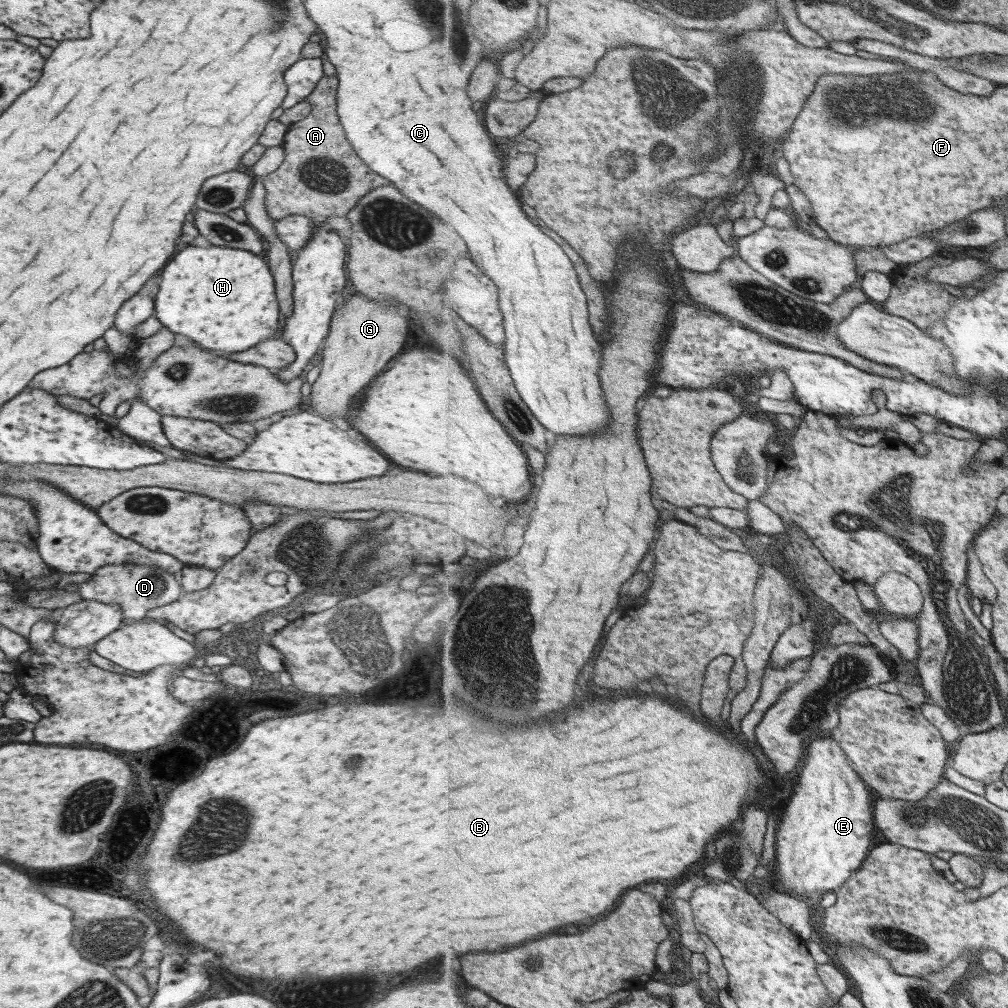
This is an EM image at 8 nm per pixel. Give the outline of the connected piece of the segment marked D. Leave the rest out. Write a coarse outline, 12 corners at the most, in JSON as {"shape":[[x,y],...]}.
{"shape":[[106,564],[78,584],[85,600],[137,621],[183,590],[155,566]]}

